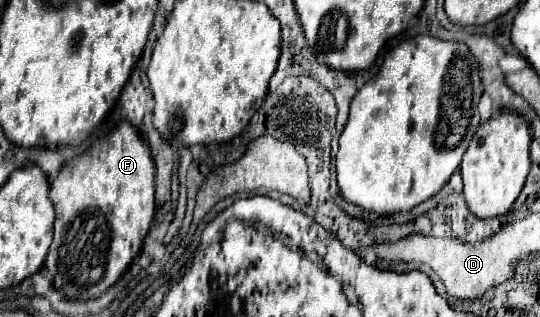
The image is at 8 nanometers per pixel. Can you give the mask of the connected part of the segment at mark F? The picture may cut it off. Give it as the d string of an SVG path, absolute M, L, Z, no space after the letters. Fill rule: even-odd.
M120 122L108 136L98 138L84 154L62 166L56 180L50 184L50 200L54 202L56 222L54 238L46 256L46 268L56 290L72 300L88 300L106 292L122 272L140 254L144 236L156 212L154 202L154 158L146 140L130 122Z

